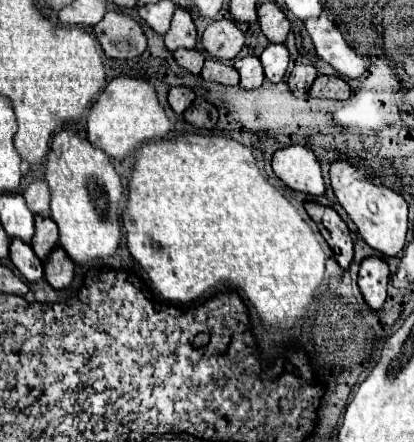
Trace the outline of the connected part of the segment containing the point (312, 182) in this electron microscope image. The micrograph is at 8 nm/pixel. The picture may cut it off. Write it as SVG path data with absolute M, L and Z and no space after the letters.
M292 145L276 151L272 157L272 169L294 191L312 197L322 197L326 193L320 165L314 153L302 145Z

